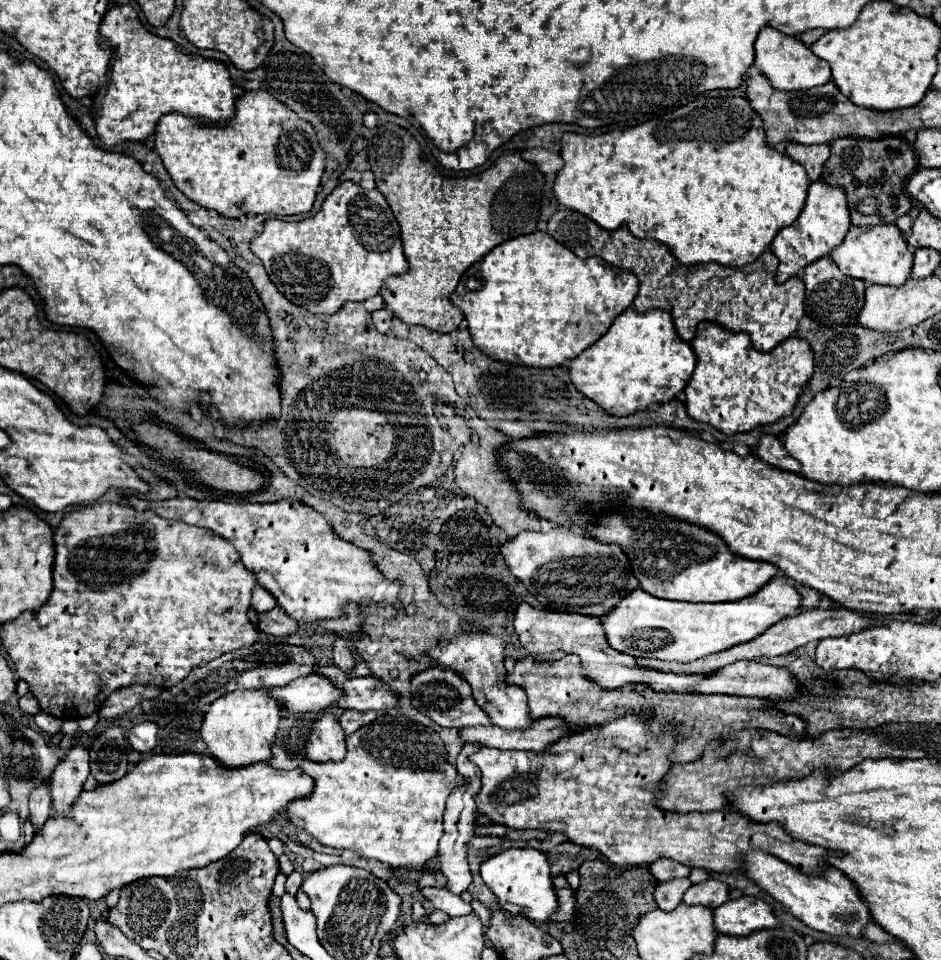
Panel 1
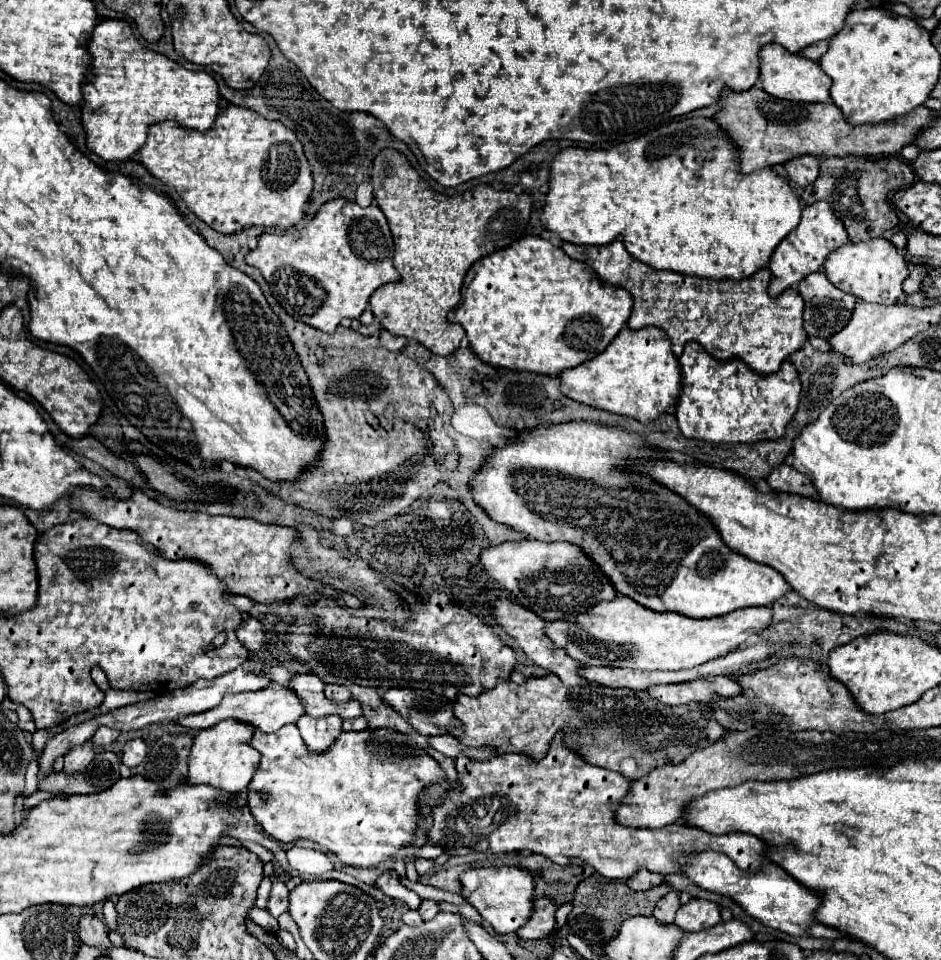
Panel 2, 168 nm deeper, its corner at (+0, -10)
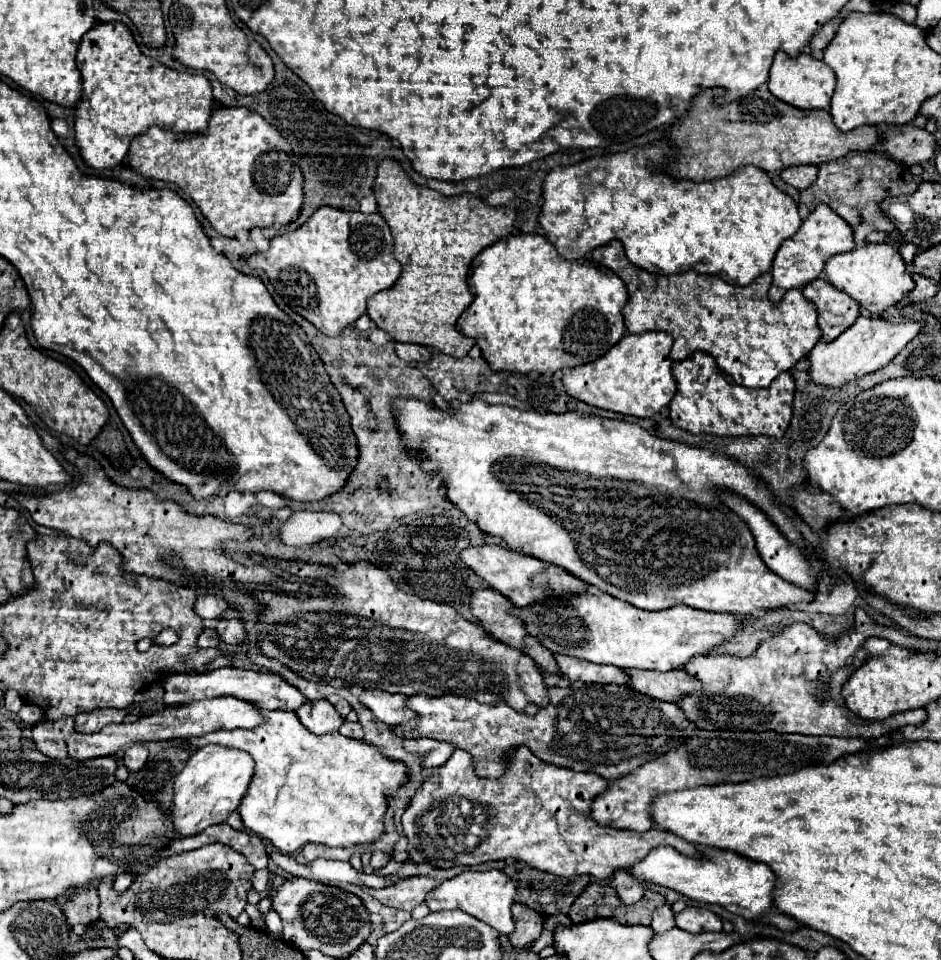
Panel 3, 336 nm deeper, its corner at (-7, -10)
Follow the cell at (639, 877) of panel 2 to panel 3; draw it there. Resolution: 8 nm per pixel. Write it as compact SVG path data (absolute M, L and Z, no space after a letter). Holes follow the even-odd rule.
M618 870L618 872L614 874L612 886L618 890L618 896L622 898L622 902L626 902L626 904L634 904L636 900L640 900L640 898L644 896L648 882L640 882L638 878L630 876L630 872L626 872L626 870Z

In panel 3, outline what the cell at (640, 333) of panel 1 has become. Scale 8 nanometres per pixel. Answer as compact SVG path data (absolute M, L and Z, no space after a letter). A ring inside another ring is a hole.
M644 332L644 334L626 334L612 350L608 350L596 362L564 368L564 388L570 396L604 410L618 414L652 418L662 408L670 404L670 398L676 396L676 380L672 376L672 350L674 338L664 332Z

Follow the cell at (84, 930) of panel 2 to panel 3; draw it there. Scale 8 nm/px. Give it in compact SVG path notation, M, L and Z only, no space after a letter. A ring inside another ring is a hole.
M80 888L66 904L64 904L64 914L68 918L68 924L74 926L74 924L94 924L100 920L100 914L98 914L98 892L96 888Z

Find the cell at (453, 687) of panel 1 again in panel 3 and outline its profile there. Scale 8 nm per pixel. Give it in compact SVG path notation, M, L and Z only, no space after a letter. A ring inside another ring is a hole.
M366 690L364 696L360 696L360 702L374 712L374 716L386 724L400 724L408 722L408 718L416 718L408 706L404 706L404 694L388 694L384 690Z

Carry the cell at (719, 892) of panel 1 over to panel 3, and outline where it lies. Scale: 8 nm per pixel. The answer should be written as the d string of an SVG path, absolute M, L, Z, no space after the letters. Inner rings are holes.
M688 906L680 914L676 914L676 926L686 932L720 932L722 920L706 908Z

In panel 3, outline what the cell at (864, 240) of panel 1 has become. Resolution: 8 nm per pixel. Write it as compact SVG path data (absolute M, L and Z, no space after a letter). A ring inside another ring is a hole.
M866 244L862 248L854 248L844 254L836 254L824 266L824 274L832 286L852 296L872 316L878 316L890 306L898 304L902 296L910 292L914 286L906 262L902 260L900 252L890 244Z

